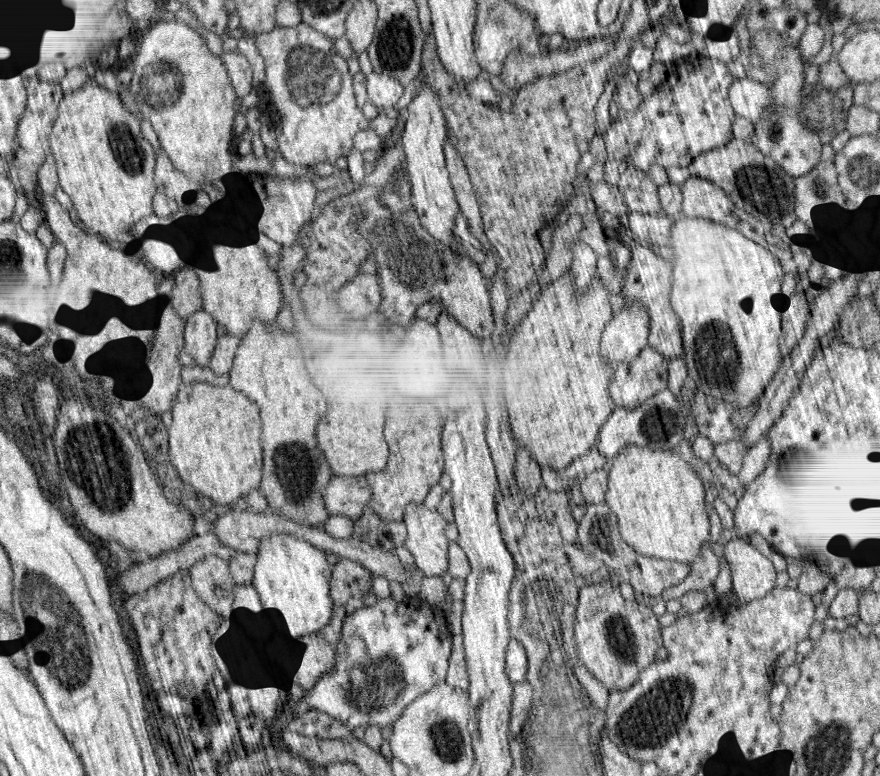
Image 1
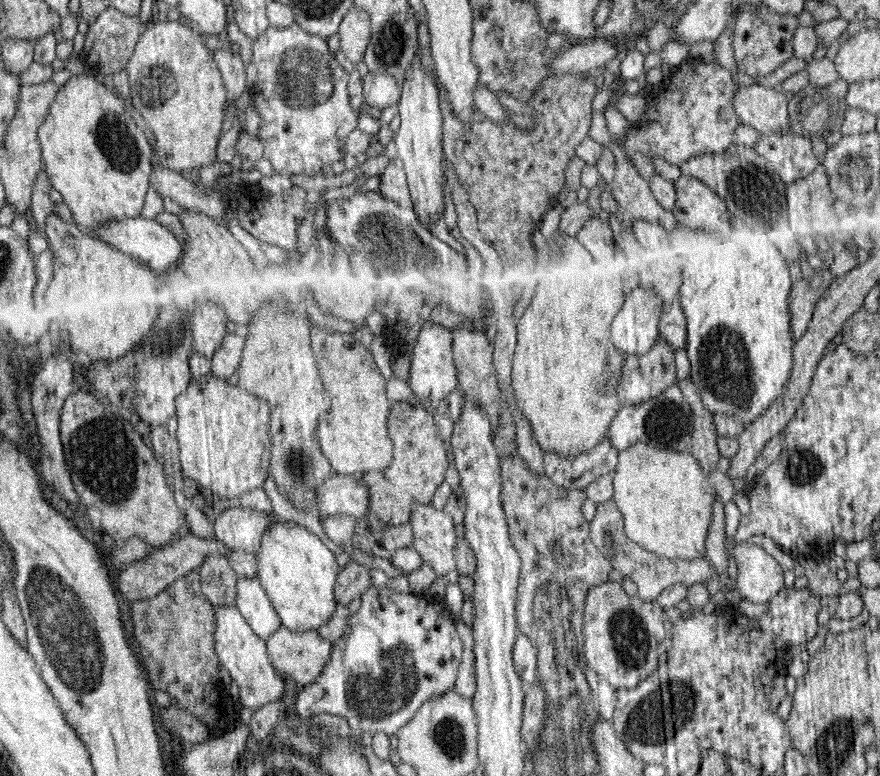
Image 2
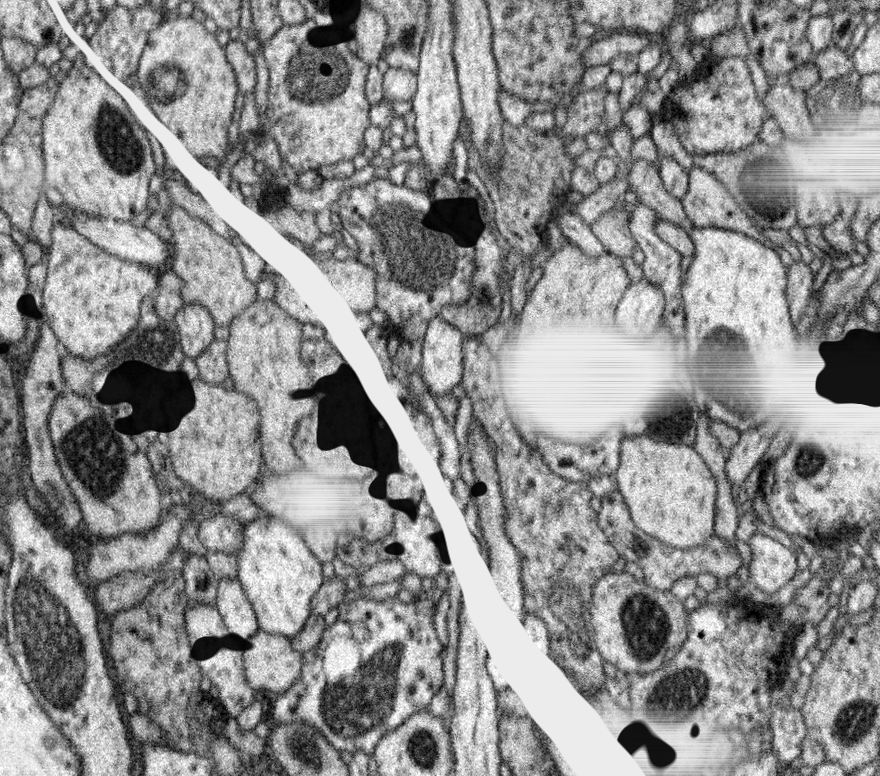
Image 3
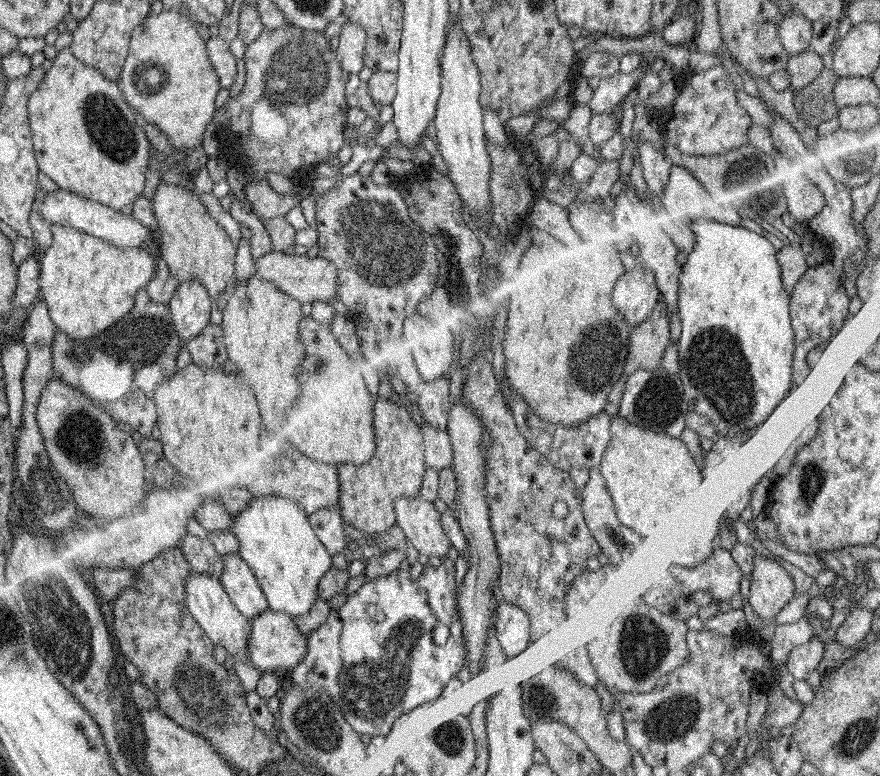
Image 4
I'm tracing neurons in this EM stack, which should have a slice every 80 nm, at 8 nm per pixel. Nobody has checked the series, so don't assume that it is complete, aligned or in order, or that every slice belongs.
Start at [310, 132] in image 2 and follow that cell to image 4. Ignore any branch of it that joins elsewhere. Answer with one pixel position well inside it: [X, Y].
[308, 84]

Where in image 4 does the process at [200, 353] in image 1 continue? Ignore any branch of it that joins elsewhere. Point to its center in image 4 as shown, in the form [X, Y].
[189, 305]

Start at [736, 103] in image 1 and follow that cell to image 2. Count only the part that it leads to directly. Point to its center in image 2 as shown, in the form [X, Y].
[764, 109]

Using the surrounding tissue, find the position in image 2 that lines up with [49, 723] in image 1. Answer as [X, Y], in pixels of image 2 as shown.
[55, 722]

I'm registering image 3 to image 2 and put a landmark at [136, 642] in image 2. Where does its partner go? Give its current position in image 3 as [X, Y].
[117, 652]

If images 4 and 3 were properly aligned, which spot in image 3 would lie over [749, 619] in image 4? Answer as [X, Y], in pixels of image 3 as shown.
[753, 597]

